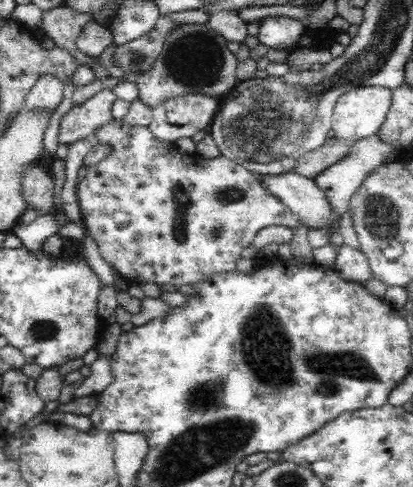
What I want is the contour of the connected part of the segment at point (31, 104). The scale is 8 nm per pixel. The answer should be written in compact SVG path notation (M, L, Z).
M49 73L40 75L39 80L28 91L21 109L43 109L43 111L56 109L60 101L62 101L62 85L62 81L49 75Z

